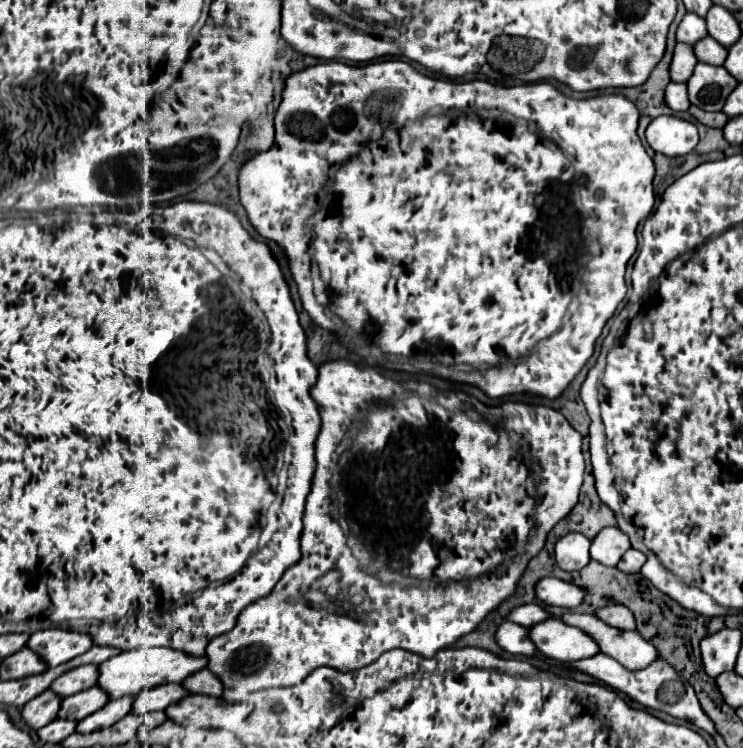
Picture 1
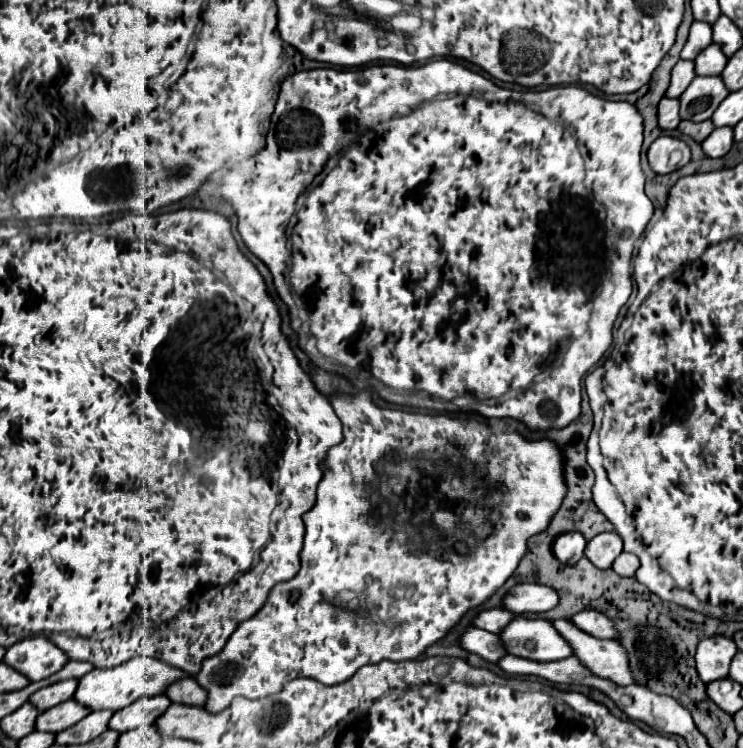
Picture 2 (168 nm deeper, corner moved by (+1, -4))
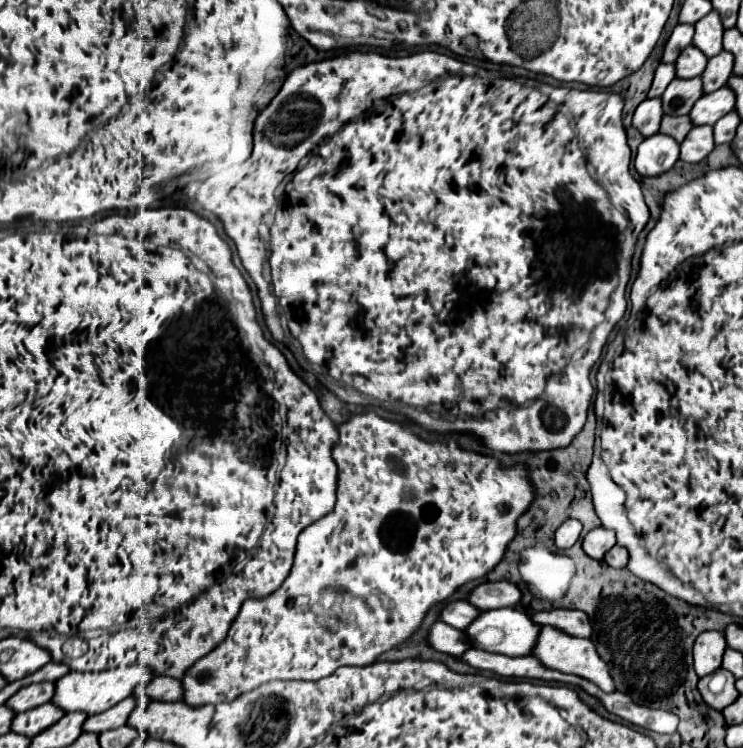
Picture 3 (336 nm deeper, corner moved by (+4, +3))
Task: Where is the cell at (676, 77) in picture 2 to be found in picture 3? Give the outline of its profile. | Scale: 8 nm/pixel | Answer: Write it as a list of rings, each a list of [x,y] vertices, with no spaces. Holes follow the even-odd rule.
[[[662,63],[656,69],[654,83],[652,83],[650,91],[648,91],[648,97],[660,97],[664,93],[666,85],[670,85],[674,79],[676,79],[676,67],[674,67],[674,63]]]

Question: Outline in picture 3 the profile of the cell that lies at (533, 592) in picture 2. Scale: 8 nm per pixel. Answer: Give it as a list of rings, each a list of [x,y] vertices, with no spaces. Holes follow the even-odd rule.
[[[510,581],[482,583],[472,591],[468,601],[482,611],[500,609],[500,607],[516,607],[522,601],[522,591],[518,589],[518,585]]]

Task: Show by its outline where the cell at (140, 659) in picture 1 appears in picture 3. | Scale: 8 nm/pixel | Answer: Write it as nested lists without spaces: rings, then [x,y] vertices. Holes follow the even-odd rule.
[[[122,665],[116,669],[106,669],[104,673],[80,673],[80,671],[70,671],[68,675],[64,675],[62,679],[56,681],[56,695],[54,695],[54,703],[58,707],[62,707],[66,713],[72,711],[84,711],[88,715],[96,715],[102,713],[110,707],[114,707],[116,703],[120,703],[122,699],[130,697],[134,693],[134,687],[138,685],[146,685],[154,679],[156,675],[150,673],[148,667],[144,665]]]

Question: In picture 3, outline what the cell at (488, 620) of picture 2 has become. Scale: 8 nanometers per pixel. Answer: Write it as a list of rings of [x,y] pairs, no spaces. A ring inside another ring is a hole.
[[[454,601],[450,605],[446,605],[440,613],[440,621],[456,627],[456,629],[468,629],[468,625],[472,621],[476,621],[476,617],[480,615],[480,609],[474,609],[474,605],[470,605],[468,601]]]

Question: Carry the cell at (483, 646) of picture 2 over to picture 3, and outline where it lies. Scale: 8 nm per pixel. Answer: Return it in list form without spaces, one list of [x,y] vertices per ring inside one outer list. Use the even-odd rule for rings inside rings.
[[[442,621],[432,625],[428,643],[436,651],[442,651],[442,653],[448,653],[448,655],[454,655],[454,657],[460,657],[460,653],[466,653],[472,647],[472,645],[468,645],[464,631],[452,629],[450,625],[444,625]]]

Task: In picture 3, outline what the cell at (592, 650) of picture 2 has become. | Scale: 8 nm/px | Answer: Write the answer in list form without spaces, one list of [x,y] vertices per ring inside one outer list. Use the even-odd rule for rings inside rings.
[[[544,625],[544,629],[540,631],[540,639],[536,643],[536,649],[532,651],[534,657],[538,657],[546,667],[550,669],[560,669],[562,673],[572,673],[572,675],[580,675],[584,679],[594,681],[602,691],[610,693],[614,691],[614,681],[610,675],[610,667],[606,665],[606,661],[596,653],[596,645],[592,643],[592,639],[582,639],[582,637],[568,637],[568,633],[560,633],[560,629],[552,629],[552,625]]]

